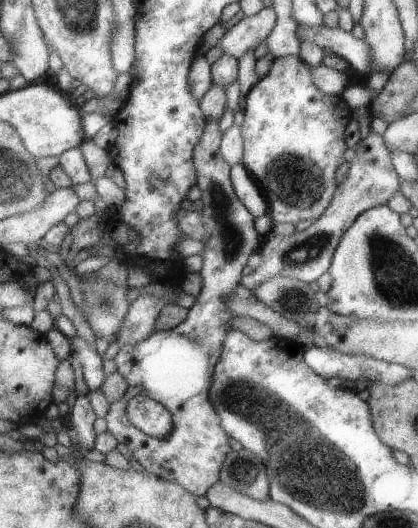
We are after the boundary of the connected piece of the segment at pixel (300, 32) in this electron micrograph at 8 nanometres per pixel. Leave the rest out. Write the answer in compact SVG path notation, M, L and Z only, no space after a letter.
M323 24L320 26L298 26L296 38L314 42L316 46L328 48L334 56L342 58L350 69L358 74L364 74L367 77L368 72L372 70L370 64L370 46L363 39L352 37L351 33L346 33L340 28L326 28Z

